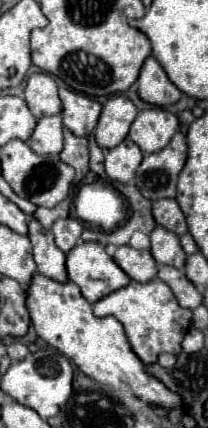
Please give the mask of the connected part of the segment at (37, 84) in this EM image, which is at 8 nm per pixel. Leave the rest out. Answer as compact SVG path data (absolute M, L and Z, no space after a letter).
M35 73L29 77L25 87L25 101L37 119L61 113L57 83L49 73Z

